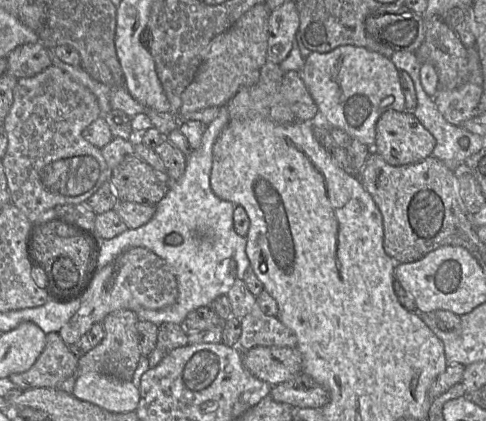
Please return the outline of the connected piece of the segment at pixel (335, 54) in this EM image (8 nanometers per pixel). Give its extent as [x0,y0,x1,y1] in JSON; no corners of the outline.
[300,45,405,149]

